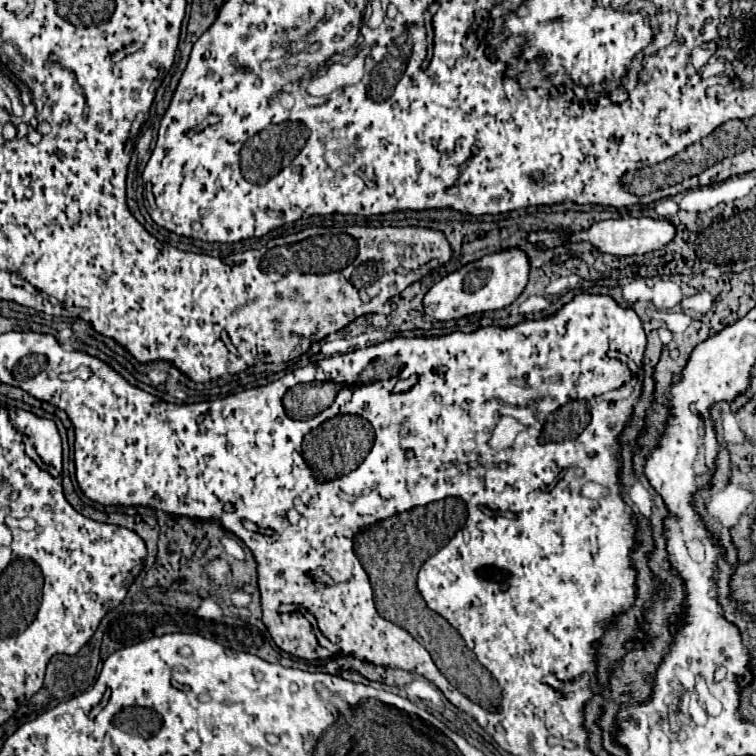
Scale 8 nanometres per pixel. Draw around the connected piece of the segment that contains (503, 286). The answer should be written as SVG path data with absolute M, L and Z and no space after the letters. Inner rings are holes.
M507 248L501 252L487 254L475 262L461 266L459 270L441 278L433 288L425 294L423 306L425 314L435 320L455 320L461 316L469 316L475 312L499 310L517 300L523 292L529 276L529 258L521 248Z

